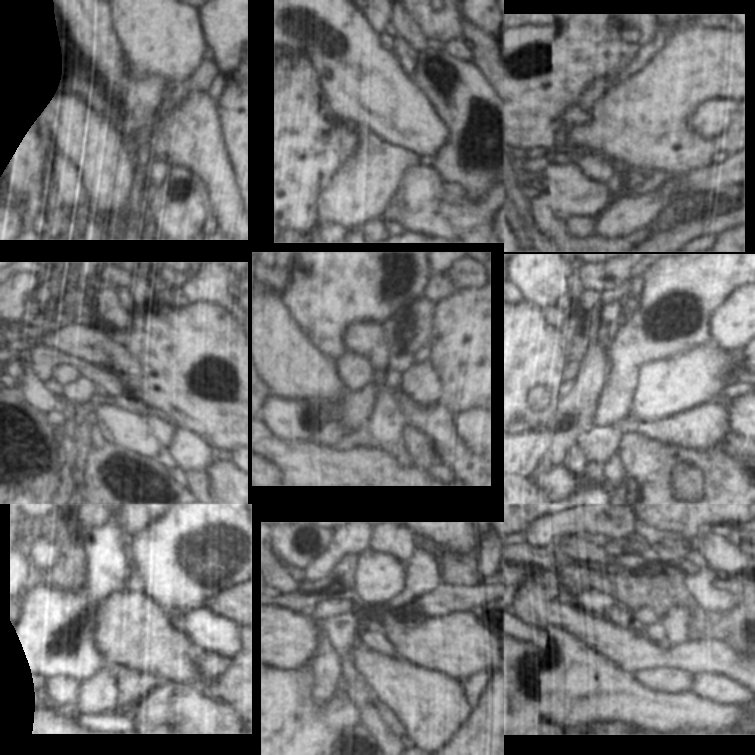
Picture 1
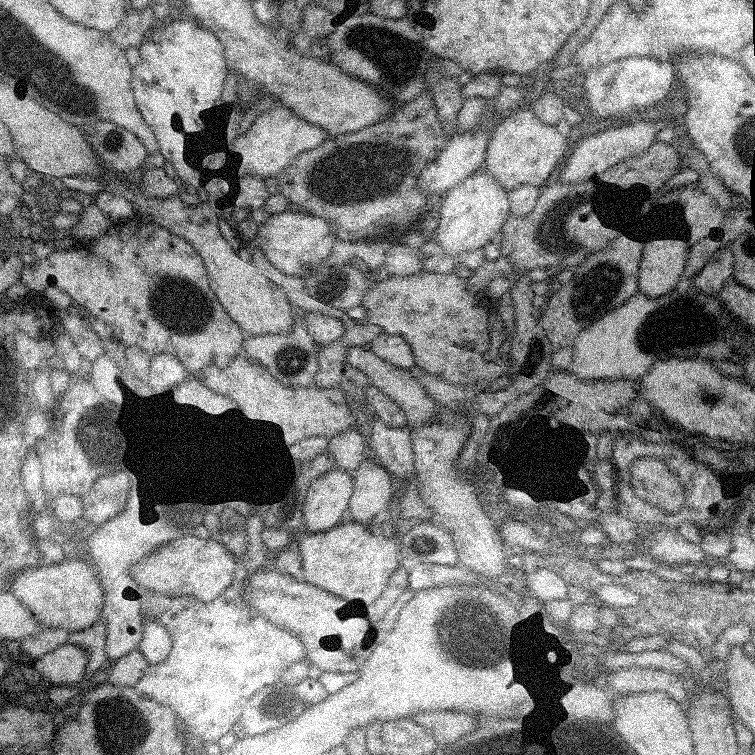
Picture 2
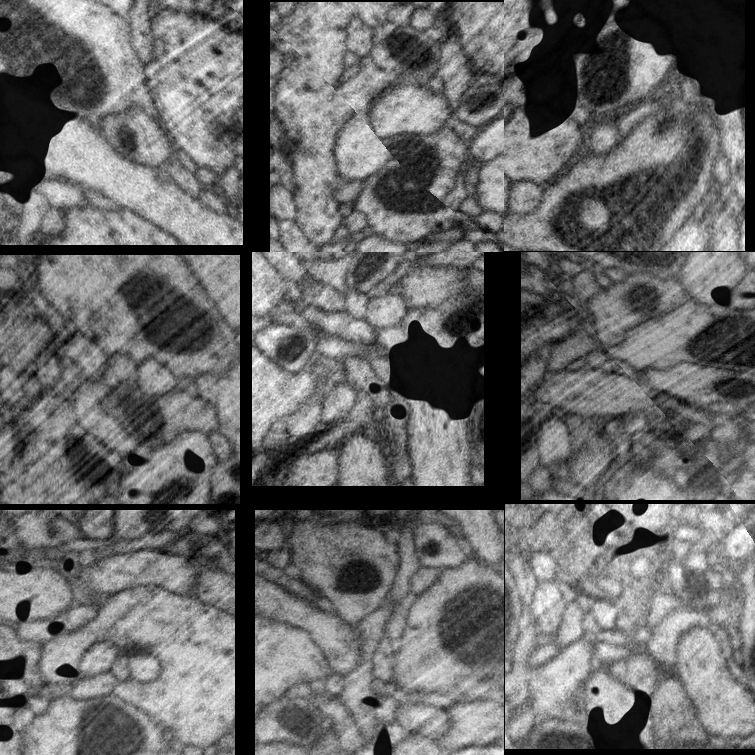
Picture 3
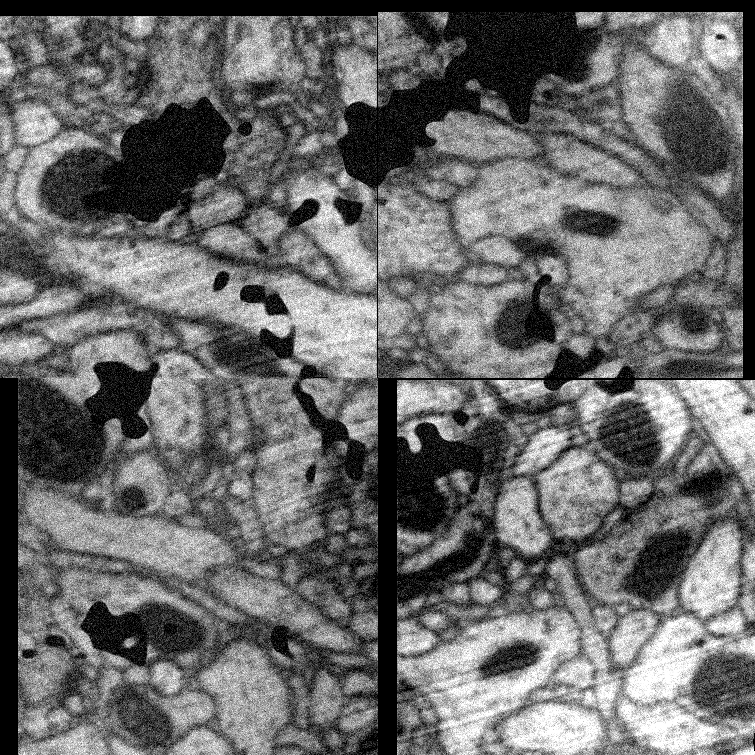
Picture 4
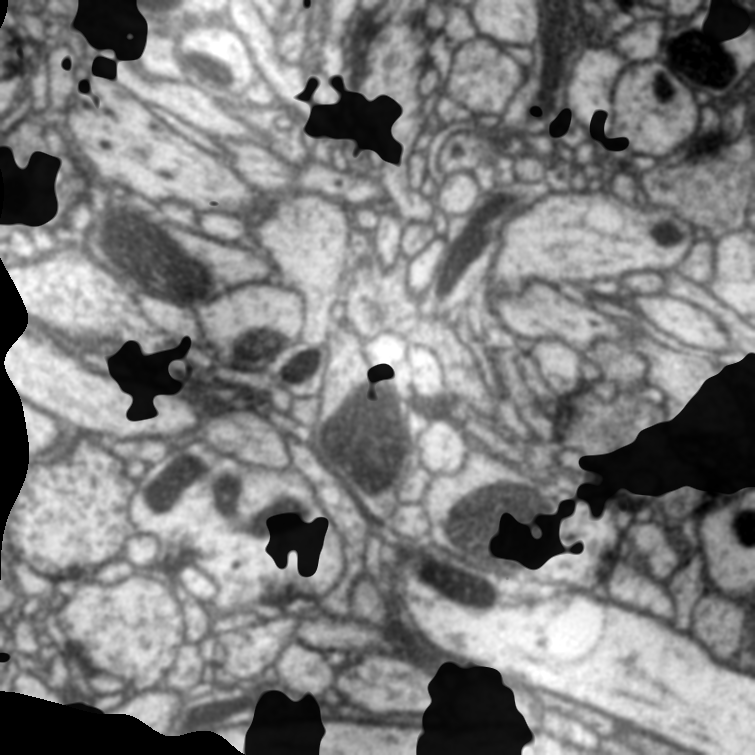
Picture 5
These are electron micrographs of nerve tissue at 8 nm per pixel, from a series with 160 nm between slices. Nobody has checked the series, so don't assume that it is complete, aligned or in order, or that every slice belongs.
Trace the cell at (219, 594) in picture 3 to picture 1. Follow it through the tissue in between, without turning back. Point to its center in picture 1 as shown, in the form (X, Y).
(430, 705)

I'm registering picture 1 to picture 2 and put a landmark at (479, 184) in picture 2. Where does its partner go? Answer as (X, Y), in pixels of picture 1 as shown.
(538, 243)

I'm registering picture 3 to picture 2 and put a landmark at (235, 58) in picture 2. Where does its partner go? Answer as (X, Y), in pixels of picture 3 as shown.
(294, 77)

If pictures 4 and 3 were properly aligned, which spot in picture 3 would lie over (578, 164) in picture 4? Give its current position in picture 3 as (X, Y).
(202, 585)

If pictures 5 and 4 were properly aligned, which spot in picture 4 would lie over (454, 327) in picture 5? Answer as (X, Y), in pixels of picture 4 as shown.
(426, 740)

